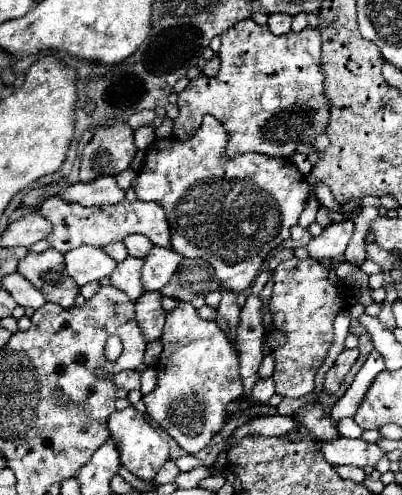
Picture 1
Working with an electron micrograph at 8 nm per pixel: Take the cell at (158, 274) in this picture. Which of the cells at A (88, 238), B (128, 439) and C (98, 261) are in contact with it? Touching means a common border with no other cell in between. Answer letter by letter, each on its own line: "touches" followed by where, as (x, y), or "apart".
A: touches (162, 246)
B: apart
C: apart

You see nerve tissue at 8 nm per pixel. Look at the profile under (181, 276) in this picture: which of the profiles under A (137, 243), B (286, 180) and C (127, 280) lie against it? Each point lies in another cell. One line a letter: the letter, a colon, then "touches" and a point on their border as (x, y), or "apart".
A: apart
B: touches (216, 278)
C: apart

